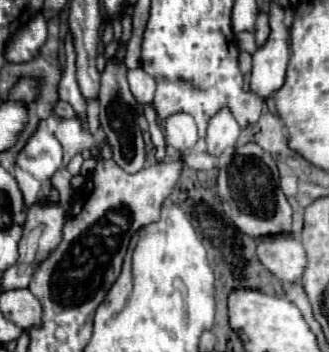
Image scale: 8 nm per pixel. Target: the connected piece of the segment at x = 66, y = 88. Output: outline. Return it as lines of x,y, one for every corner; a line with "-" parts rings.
67,33
65,37
65,55
67,55
67,63
65,63
65,71
63,71
63,79
59,83
59,97
67,103
73,105
73,109
77,111
77,117
81,117
81,121
85,121
85,109
87,109
87,103
79,91
79,85
77,85
77,79
75,79
75,59
77,59
77,53
75,53
75,45
73,45
73,37
71,33

